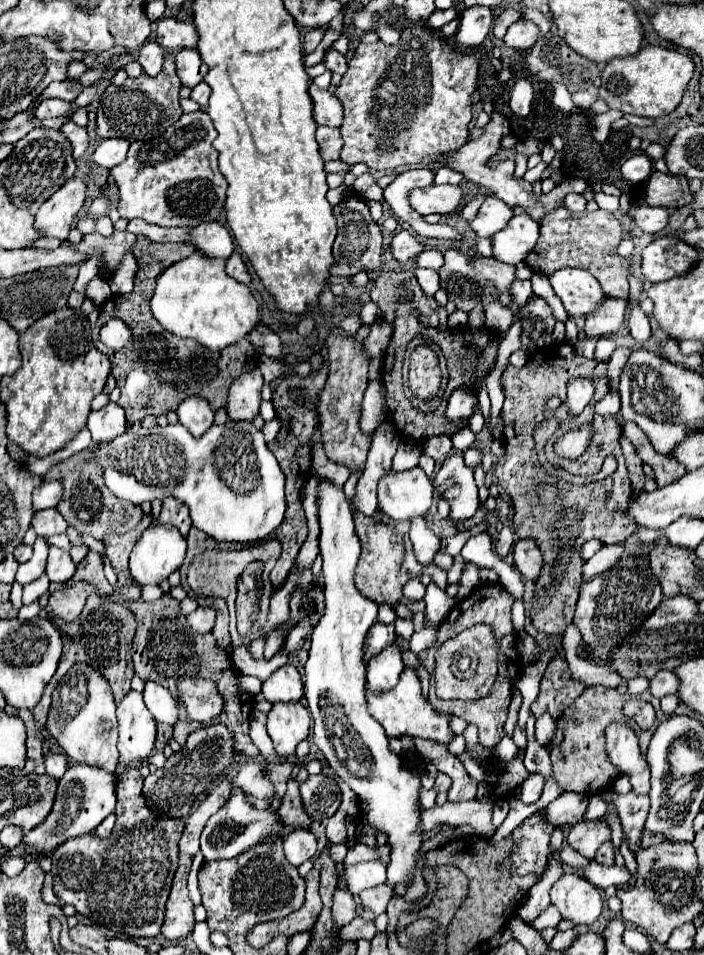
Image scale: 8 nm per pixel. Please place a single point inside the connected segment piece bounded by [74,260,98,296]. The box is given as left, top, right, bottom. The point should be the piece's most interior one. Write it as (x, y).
(88, 270)

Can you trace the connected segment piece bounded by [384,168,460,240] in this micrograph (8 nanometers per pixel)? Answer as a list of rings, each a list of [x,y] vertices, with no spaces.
[[[410,168],[406,172],[400,172],[386,188],[384,188],[384,200],[390,204],[392,212],[398,220],[404,220],[412,226],[412,230],[420,236],[428,238],[446,238],[446,240],[460,240],[460,234],[450,226],[432,226],[422,220],[422,216],[410,206],[408,196],[416,188],[430,186],[434,182],[434,172],[428,168]]]

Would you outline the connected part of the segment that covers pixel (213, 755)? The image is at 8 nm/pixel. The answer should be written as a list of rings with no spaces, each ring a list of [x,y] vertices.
[[[206,726],[200,730],[194,730],[186,746],[182,746],[180,752],[174,752],[164,768],[152,772],[144,780],[144,798],[146,806],[162,818],[186,818],[194,806],[196,800],[202,800],[204,794],[212,788],[212,784],[218,784],[224,774],[228,774],[236,764],[236,752],[234,752],[234,734],[228,732],[228,726]]]

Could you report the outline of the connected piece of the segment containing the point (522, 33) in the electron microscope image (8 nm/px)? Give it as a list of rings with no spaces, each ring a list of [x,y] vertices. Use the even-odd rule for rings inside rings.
[[[518,20],[508,28],[508,32],[504,36],[504,44],[522,52],[522,50],[528,50],[528,48],[532,48],[536,44],[538,34],[540,34],[540,30],[538,30],[538,26],[534,22]]]

